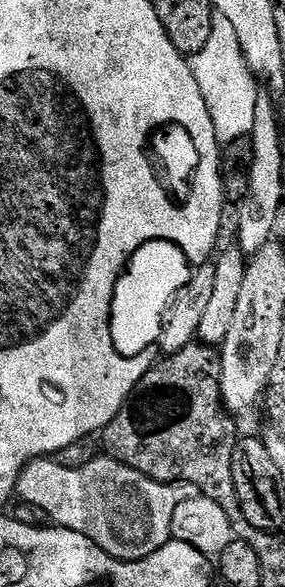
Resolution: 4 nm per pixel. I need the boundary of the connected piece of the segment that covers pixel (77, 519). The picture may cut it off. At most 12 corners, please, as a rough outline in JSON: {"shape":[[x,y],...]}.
{"shape":[[113,458],[31,460],[17,499],[115,560],[172,539],[200,495]]}

